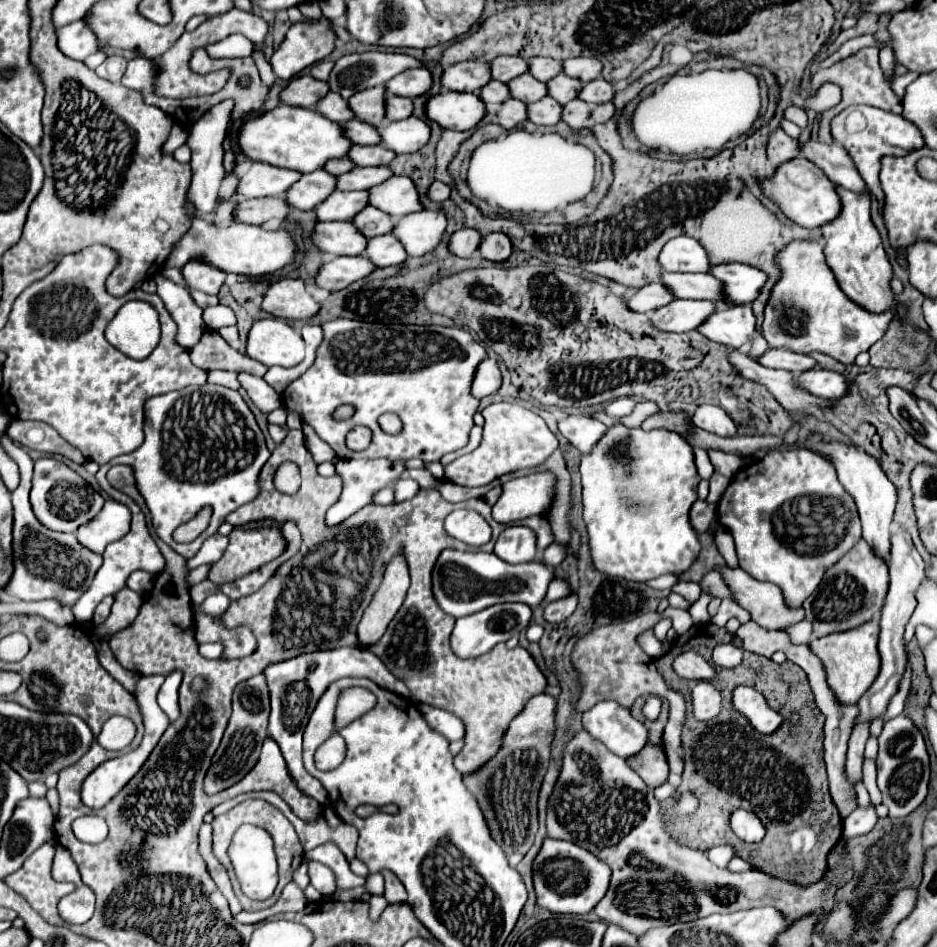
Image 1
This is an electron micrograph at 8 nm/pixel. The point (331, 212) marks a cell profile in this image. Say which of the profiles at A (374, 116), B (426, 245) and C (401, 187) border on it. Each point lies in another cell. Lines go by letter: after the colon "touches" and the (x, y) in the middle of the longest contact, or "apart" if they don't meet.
A: apart
B: apart
C: touches (367, 196)

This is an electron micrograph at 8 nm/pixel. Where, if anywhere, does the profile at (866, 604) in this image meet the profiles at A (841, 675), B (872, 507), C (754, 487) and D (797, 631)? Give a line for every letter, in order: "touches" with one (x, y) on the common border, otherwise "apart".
A: touches (844, 630)
B: touches (874, 553)
C: touches (825, 573)
D: touches (811, 626)

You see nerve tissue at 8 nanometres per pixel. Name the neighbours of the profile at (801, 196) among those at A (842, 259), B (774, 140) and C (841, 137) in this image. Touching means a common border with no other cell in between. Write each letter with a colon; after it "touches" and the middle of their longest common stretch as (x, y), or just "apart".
A: touches (839, 207)
B: touches (782, 163)
C: apart

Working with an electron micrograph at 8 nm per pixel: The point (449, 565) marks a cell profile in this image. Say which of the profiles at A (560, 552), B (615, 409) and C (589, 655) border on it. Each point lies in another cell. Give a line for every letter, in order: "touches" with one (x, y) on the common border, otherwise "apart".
A: touches (547, 564)
B: apart
C: apart

